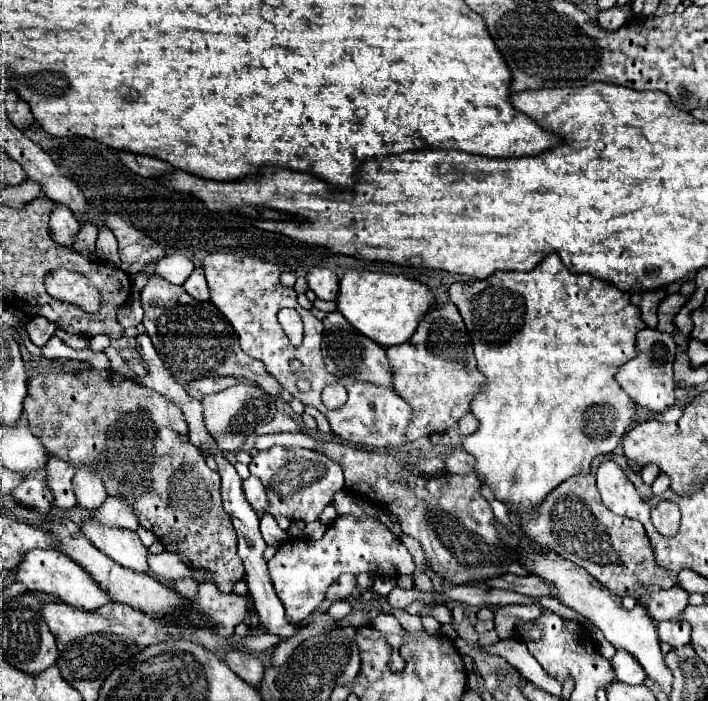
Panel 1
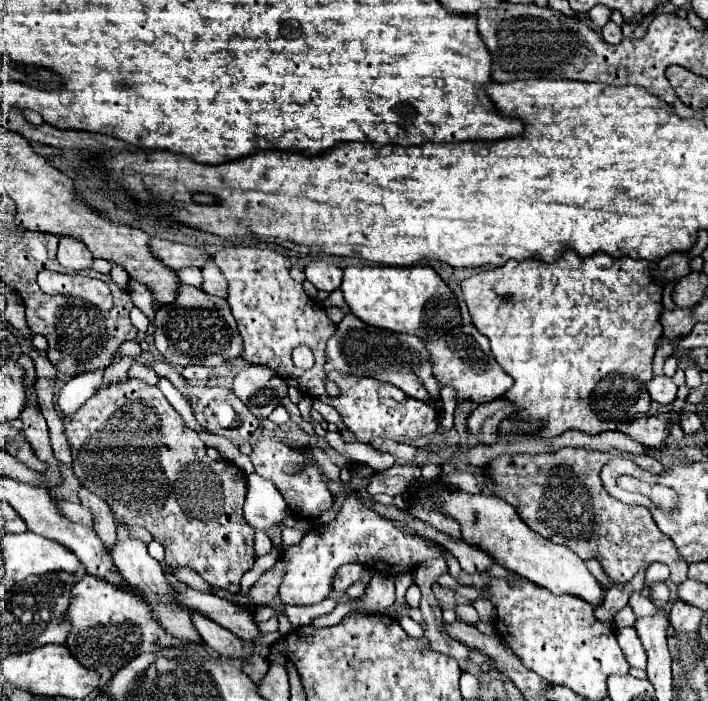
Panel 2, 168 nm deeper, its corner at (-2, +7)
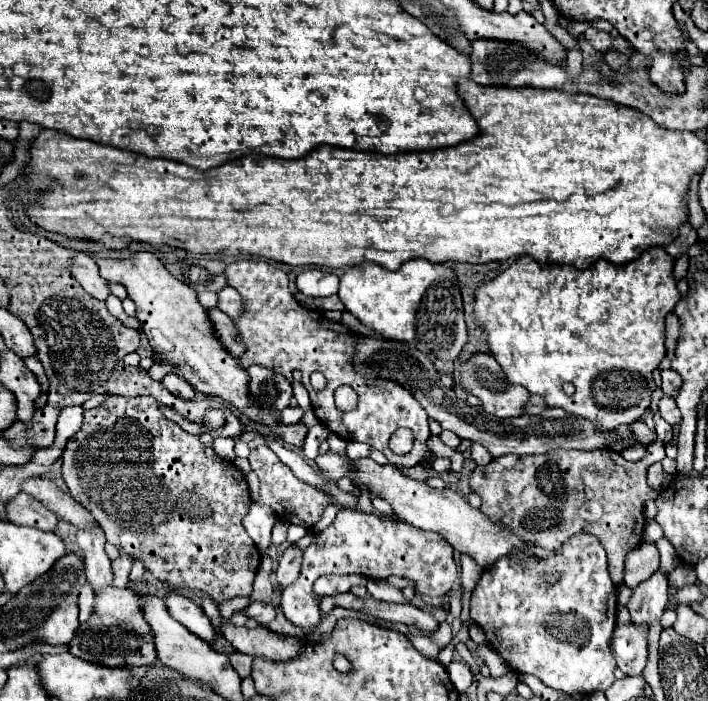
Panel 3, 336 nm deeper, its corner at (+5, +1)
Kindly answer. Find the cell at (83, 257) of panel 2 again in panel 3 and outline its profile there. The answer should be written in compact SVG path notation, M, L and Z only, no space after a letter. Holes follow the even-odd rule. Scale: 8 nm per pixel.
M78 253L72 263L70 263L70 275L74 275L74 279L96 299L104 301L110 295L110 289L106 285L106 279L100 277L98 273L98 265L94 263L92 257Z

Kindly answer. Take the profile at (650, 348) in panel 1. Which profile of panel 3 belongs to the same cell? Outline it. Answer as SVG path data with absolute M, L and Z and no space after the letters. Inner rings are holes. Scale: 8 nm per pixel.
M664 395L664 397L660 399L660 403L658 403L658 411L660 411L660 415L662 415L670 425L680 423L680 411L678 411L676 401L674 401L672 397Z

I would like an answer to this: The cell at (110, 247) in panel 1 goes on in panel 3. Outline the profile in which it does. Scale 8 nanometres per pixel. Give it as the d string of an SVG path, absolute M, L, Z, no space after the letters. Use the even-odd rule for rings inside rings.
M108 295L106 307L108 307L108 311L110 311L114 317L118 317L120 321L124 321L124 319L128 317L128 315L124 313L124 309L122 309L122 301L120 301L116 295Z

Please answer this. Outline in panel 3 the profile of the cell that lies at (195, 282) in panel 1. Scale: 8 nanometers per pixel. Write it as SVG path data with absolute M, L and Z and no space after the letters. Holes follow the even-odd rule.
M222 287L218 291L218 309L224 311L226 315L230 315L230 317L236 317L238 315L238 311L242 309L242 299L236 293L236 289Z

